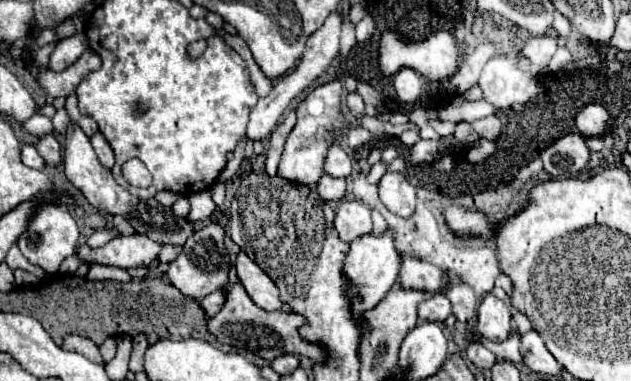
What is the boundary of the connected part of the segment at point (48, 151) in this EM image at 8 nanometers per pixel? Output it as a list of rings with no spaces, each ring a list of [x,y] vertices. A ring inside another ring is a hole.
[[[53,136],[41,138],[39,144],[37,144],[37,150],[39,150],[39,154],[43,156],[43,160],[49,166],[55,166],[55,164],[61,162],[61,146],[59,146],[59,142]]]

